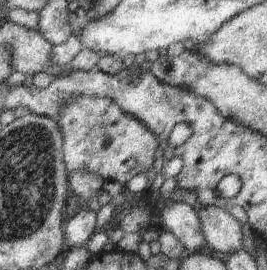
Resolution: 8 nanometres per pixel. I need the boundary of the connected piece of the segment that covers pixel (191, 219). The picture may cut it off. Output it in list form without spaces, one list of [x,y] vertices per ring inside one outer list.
[[[183,202],[173,203],[161,212],[161,216],[165,230],[171,232],[184,249],[200,252],[206,247],[199,216],[192,206]]]

